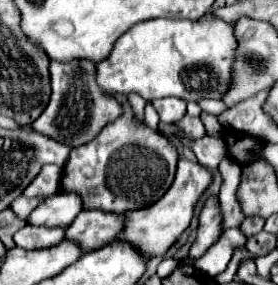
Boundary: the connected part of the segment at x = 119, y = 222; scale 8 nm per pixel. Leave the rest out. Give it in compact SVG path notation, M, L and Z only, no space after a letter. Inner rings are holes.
M83 209L67 227L65 237L75 239L83 251L99 249L119 237L125 229L125 213L105 213L101 209Z

